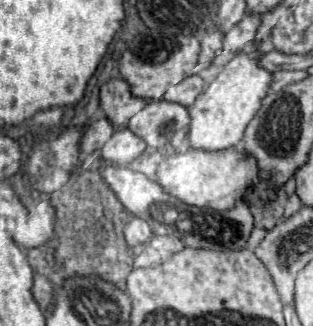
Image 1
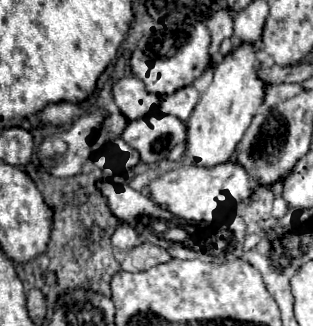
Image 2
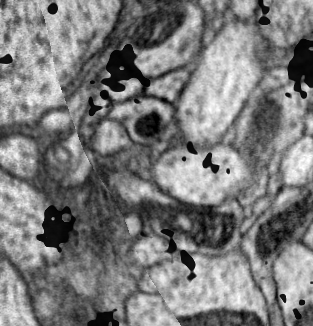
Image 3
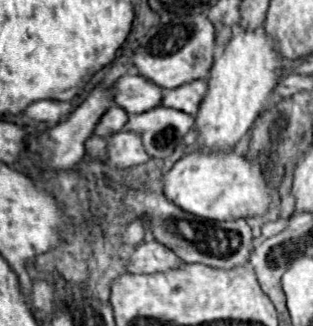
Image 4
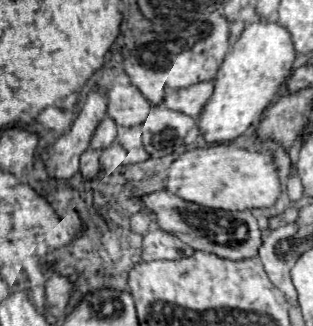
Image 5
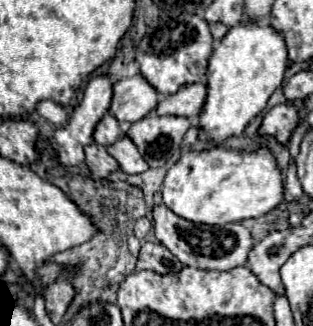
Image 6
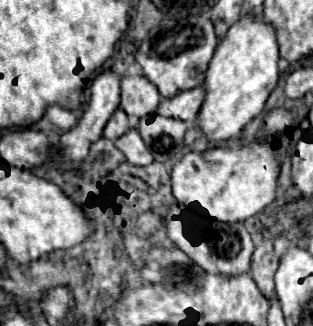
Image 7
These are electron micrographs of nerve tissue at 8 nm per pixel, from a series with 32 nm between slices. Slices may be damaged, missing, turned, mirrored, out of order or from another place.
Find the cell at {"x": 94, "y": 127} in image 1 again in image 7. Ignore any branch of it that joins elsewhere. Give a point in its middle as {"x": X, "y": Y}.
{"x": 118, "y": 125}

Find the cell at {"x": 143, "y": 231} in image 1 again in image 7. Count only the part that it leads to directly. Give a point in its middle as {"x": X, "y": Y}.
{"x": 149, "y": 222}

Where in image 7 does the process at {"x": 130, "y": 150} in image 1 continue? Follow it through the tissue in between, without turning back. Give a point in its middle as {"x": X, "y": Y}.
{"x": 133, "y": 144}

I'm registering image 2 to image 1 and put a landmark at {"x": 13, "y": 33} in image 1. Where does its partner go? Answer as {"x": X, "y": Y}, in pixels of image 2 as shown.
{"x": 24, "y": 24}

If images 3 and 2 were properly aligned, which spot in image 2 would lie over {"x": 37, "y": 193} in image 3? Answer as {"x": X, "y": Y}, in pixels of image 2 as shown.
{"x": 28, "y": 178}

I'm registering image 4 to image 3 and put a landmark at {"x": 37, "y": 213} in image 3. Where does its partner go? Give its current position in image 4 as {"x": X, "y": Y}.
{"x": 19, "y": 198}

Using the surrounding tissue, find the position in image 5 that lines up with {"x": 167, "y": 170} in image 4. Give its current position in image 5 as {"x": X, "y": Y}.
{"x": 165, "y": 168}

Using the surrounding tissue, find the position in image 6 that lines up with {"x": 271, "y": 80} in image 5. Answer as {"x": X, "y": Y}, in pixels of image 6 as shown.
{"x": 263, "y": 87}

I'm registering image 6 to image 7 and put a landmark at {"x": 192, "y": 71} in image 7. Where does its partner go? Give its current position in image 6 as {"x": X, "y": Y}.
{"x": 192, "y": 67}

